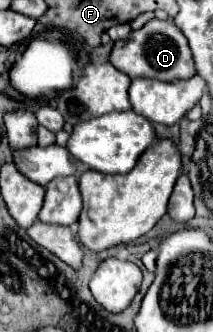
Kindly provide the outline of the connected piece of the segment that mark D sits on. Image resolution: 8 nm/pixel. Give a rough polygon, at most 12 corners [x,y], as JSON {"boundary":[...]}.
{"boundary":[[149,20],[115,42],[129,78],[189,80],[195,62],[173,22]]}

